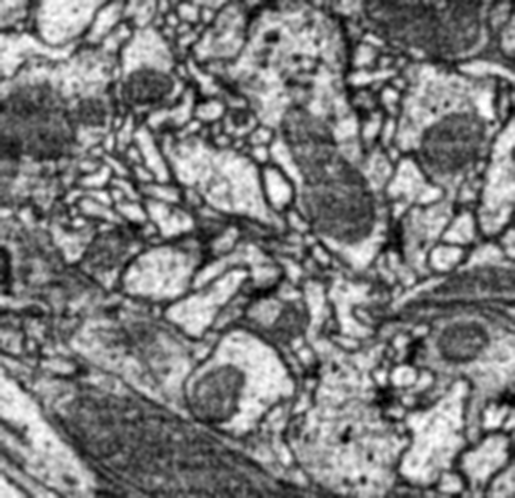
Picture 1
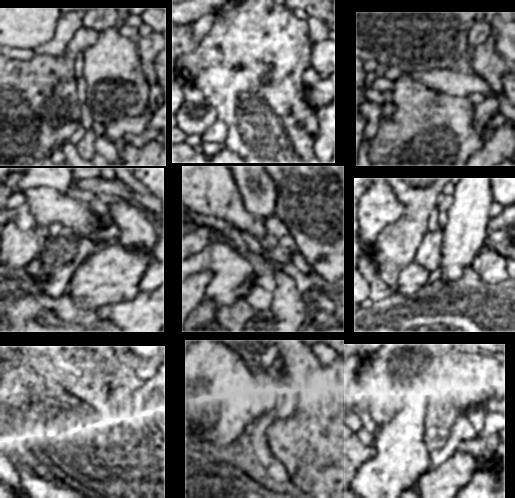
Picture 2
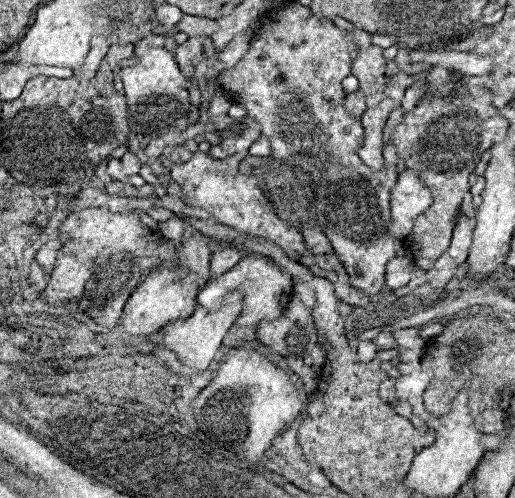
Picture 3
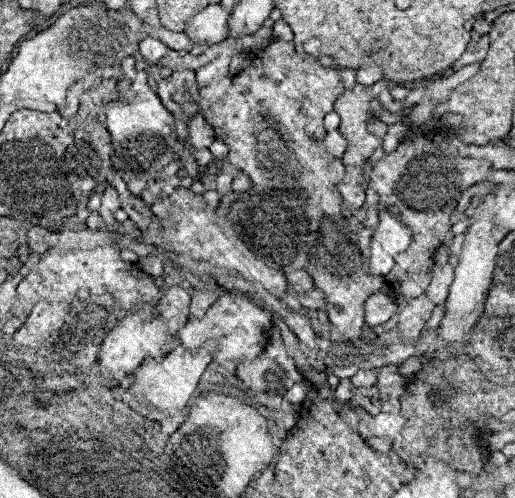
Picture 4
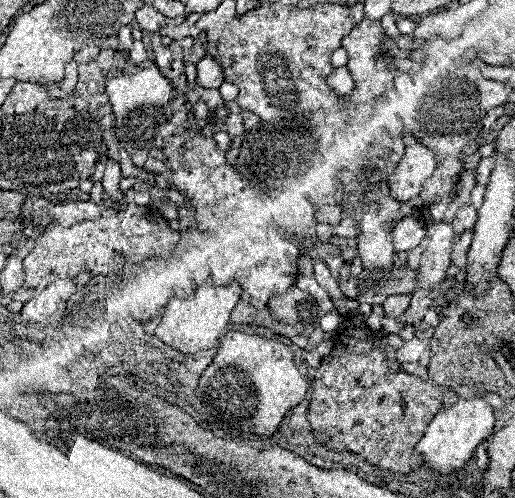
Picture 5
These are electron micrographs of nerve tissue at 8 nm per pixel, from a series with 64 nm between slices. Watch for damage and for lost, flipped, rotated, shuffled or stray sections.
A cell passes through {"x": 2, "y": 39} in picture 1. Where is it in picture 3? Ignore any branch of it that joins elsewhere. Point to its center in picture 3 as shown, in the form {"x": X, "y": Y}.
{"x": 11, "y": 81}

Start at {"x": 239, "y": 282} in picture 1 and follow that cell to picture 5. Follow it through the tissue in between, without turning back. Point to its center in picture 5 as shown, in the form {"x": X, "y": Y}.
{"x": 193, "y": 325}

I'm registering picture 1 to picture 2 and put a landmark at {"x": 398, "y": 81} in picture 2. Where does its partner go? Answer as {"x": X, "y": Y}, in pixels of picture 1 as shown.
{"x": 417, "y": 68}

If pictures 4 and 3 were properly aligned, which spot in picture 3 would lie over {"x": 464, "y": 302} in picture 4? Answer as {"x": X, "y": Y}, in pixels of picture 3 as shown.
{"x": 483, "y": 264}

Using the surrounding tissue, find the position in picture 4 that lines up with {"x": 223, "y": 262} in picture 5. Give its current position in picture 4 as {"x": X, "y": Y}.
{"x": 194, "y": 332}

